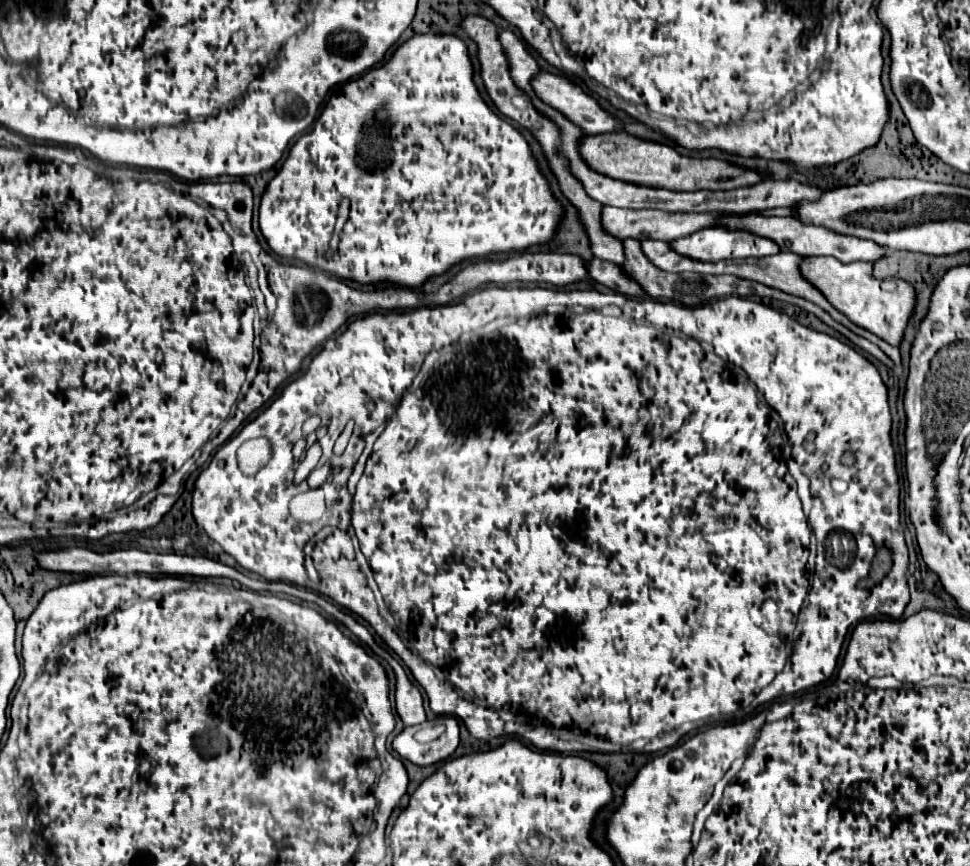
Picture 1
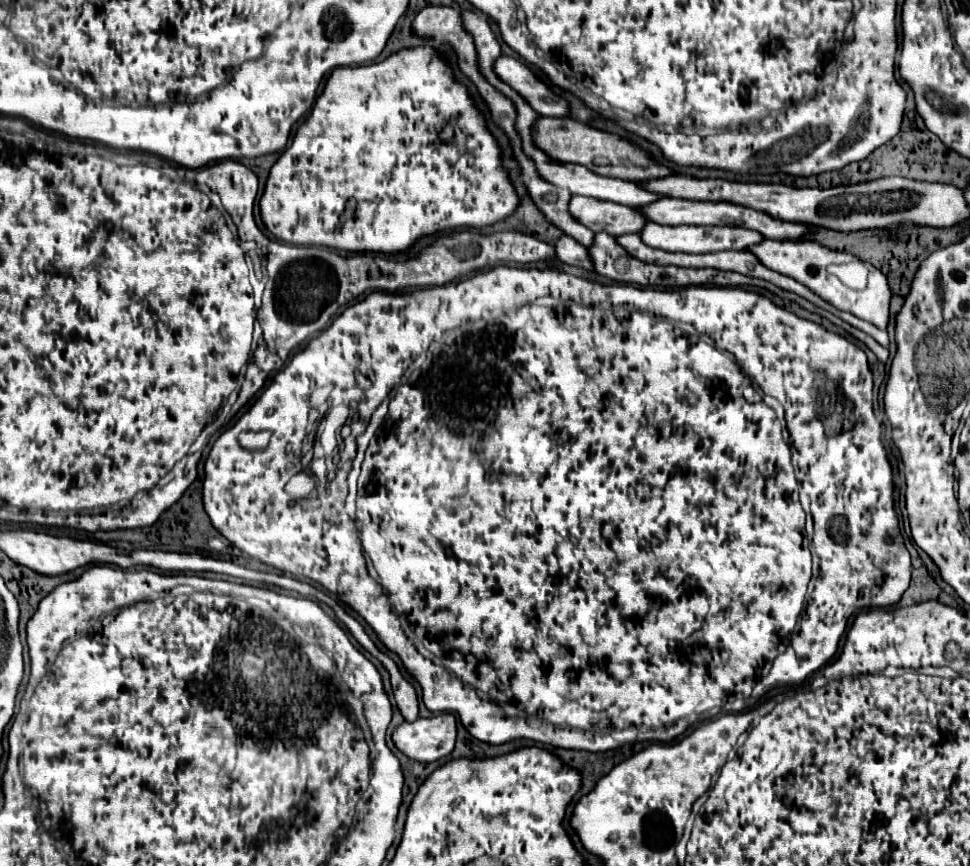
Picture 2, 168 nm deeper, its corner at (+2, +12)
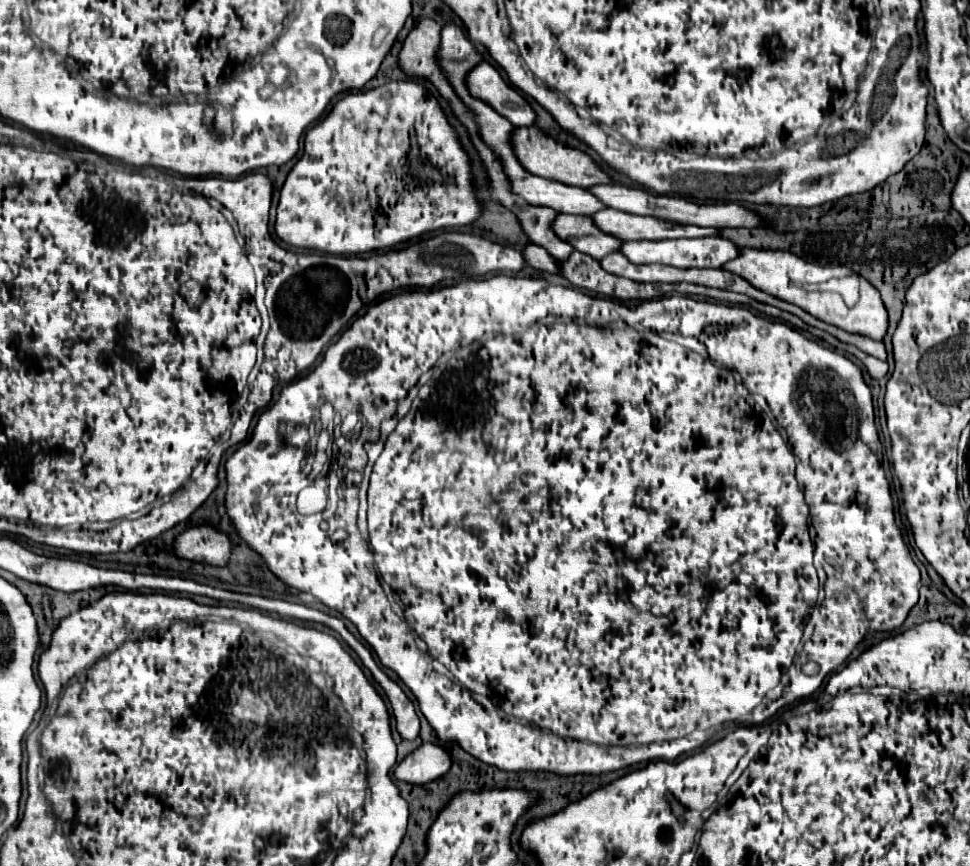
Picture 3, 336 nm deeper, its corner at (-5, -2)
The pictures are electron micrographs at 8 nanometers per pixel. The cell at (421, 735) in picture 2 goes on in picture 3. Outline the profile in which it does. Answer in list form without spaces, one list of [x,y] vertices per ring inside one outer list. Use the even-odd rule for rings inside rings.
[[[426,742],[396,766],[394,776],[408,784],[426,784],[440,778],[448,770],[450,754],[442,746]]]

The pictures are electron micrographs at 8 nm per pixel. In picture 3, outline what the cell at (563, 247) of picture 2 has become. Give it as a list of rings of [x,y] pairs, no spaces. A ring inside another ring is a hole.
[[[526,244],[522,248],[522,256],[526,258],[526,262],[536,268],[536,270],[542,270],[542,272],[552,272],[552,274],[558,274],[560,268],[558,268],[558,262],[540,246],[536,244]]]

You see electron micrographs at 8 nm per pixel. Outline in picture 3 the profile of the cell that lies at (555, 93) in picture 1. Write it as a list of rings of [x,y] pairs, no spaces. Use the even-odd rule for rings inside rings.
[[[478,62],[466,74],[466,86],[474,98],[492,106],[500,116],[510,120],[512,126],[534,124],[534,110],[510,84],[502,80],[500,72],[492,64]]]

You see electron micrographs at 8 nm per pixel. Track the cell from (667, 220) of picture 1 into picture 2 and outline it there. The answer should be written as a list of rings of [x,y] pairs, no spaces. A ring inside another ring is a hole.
[[[573,196],[569,212],[593,232],[609,232],[613,236],[639,232],[647,222],[643,212],[637,208],[607,200],[591,200],[587,196]]]

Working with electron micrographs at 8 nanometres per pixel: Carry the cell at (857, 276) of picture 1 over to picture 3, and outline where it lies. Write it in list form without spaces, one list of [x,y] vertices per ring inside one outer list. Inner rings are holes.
[[[742,248],[742,254],[722,270],[730,270],[740,278],[746,278],[752,286],[766,294],[774,294],[784,302],[794,302],[802,306],[812,316],[822,318],[842,330],[850,330],[856,334],[866,334],[870,338],[882,340],[888,328],[888,314],[880,300],[880,294],[868,280],[854,274],[846,266],[820,266],[810,264],[786,250],[756,250],[756,248]]]

